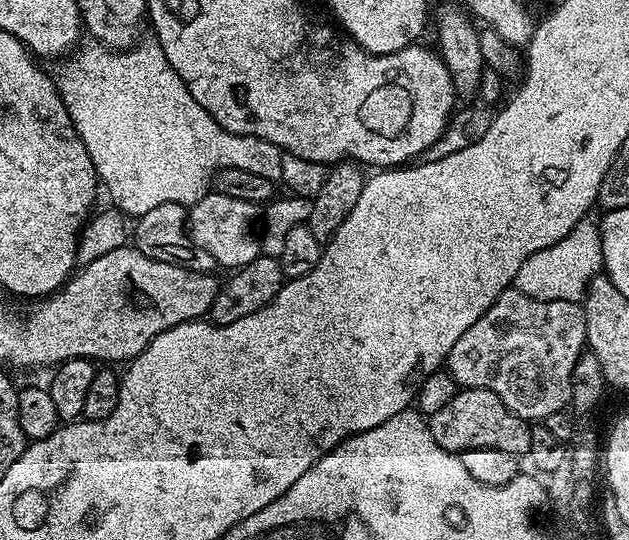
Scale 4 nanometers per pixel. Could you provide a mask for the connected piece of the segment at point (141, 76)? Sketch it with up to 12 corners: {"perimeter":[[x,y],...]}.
{"perimeter":[[157,39],[89,42],[55,80],[104,191],[138,217],[228,168],[280,181]]}

